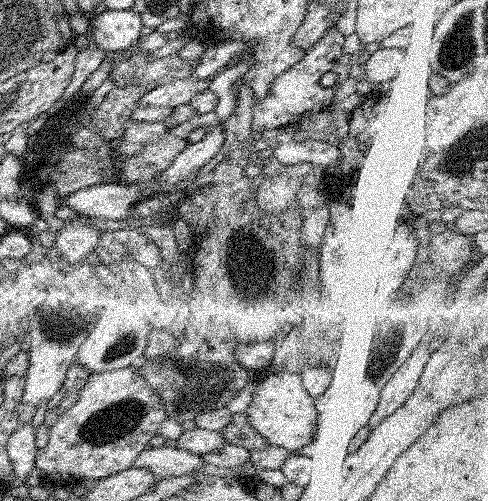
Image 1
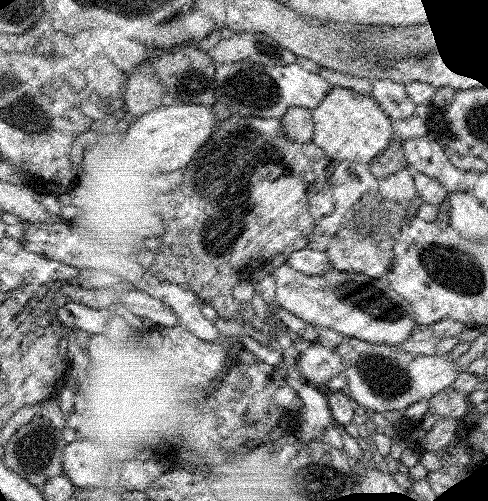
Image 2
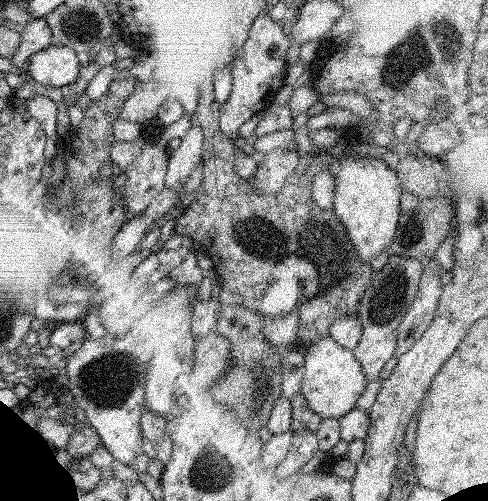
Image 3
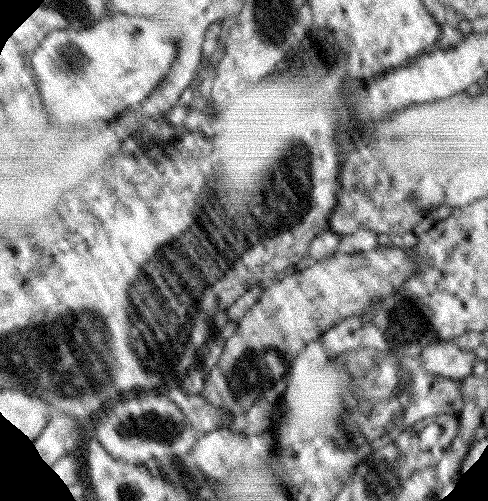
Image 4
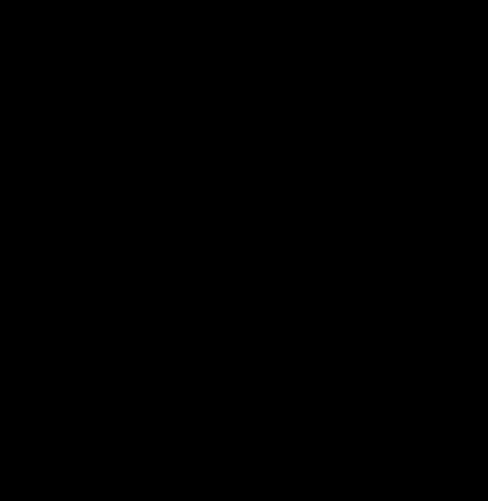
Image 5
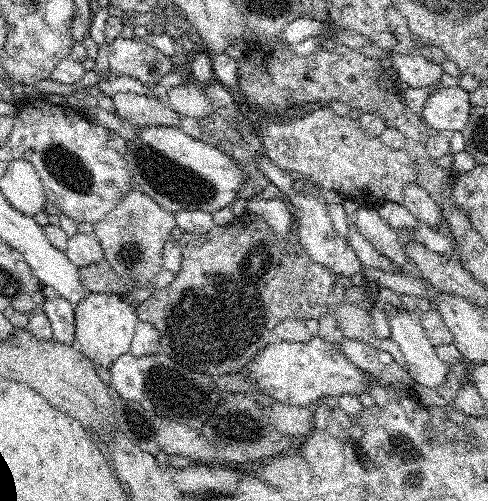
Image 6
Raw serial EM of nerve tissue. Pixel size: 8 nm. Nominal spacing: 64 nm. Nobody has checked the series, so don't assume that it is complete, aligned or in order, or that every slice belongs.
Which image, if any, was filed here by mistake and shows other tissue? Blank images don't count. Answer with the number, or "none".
4

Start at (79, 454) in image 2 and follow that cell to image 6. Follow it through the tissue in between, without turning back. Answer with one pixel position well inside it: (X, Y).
(445, 110)

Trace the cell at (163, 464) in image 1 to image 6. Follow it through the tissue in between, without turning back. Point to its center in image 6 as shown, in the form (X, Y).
(20, 186)

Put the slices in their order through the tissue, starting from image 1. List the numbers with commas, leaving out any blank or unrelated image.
1, 3, 2, 6

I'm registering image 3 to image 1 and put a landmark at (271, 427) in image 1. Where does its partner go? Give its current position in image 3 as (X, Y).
(322, 401)

